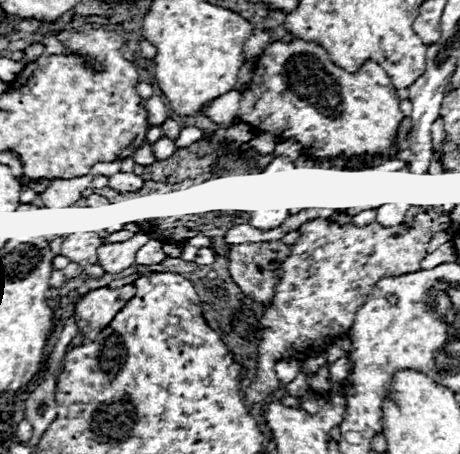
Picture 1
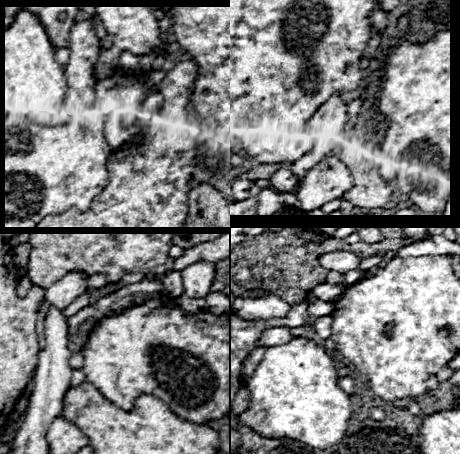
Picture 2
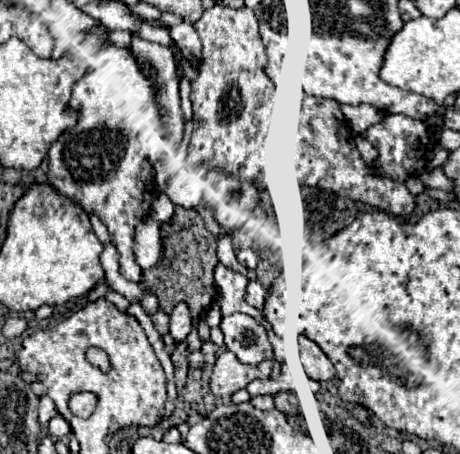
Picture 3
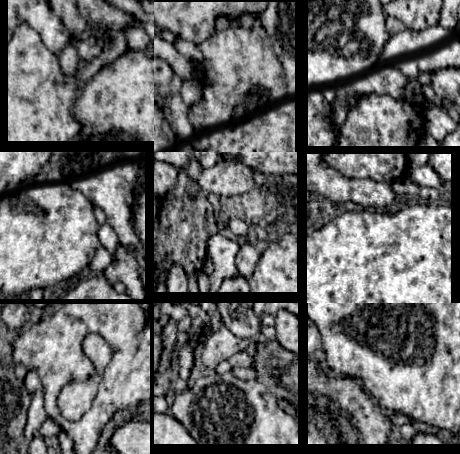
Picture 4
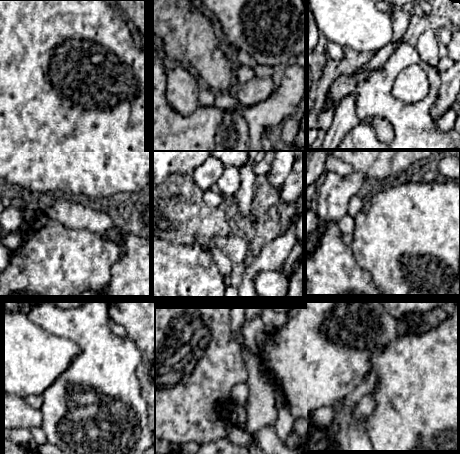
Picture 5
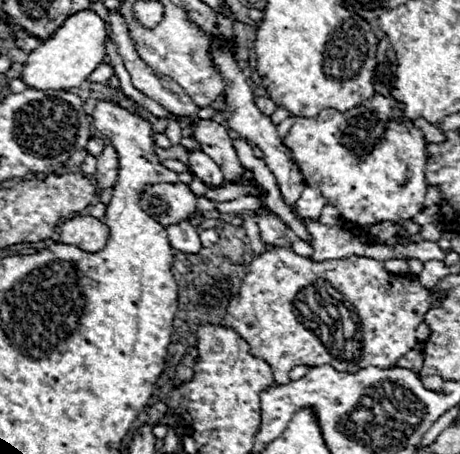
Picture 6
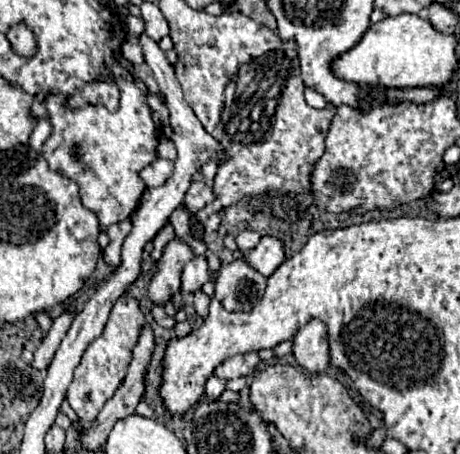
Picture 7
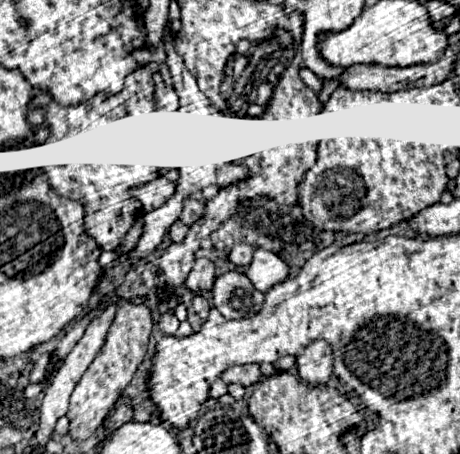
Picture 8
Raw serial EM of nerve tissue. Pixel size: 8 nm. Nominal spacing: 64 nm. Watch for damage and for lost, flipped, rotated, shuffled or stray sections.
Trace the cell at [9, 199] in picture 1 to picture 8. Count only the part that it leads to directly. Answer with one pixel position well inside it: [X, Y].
[130, 449]

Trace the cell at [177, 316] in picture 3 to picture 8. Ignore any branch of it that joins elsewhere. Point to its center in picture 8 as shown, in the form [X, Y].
[202, 278]

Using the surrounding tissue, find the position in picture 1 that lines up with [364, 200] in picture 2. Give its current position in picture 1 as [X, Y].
[92, 237]

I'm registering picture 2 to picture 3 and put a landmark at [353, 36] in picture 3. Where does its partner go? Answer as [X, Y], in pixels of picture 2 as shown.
[36, 157]

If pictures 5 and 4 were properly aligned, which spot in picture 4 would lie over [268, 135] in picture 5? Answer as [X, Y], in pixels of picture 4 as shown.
[202, 307]

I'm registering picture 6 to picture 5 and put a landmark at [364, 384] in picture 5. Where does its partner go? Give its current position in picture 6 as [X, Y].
[423, 140]

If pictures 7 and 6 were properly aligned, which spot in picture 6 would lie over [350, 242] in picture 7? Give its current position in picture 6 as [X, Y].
[154, 322]

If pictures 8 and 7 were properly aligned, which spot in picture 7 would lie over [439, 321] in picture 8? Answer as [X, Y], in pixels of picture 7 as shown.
[434, 303]

